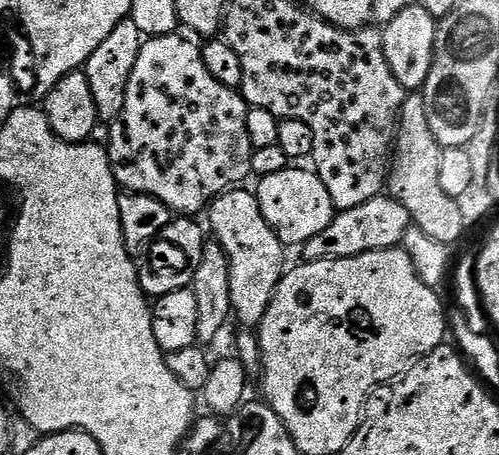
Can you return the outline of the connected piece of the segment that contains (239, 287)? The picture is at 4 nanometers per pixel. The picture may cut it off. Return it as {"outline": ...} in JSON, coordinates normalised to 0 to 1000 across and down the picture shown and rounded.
{"outline":[[[481,409],[443,426],[413,459],[411,477],[423,490],[429,534],[443,538],[459,567],[465,697],[473,705],[479,701],[489,723],[511,725],[531,699],[531,681],[539,681],[539,664],[547,664],[547,646],[567,615],[571,538],[559,530],[539,488],[531,488],[517,429],[509,420],[493,422],[495,418]]]}

